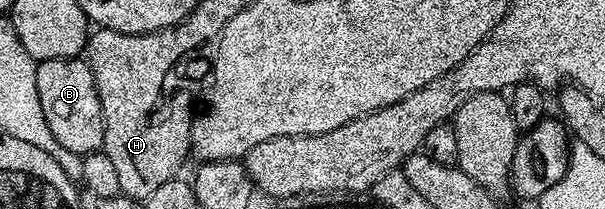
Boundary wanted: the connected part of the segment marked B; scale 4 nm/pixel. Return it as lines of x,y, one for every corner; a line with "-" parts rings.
67,57
41,61
36,67
36,78
38,99
42,99
42,115
46,115
46,123
50,123
54,139
58,139
66,151
81,155
101,152
104,148
104,116
87,60

